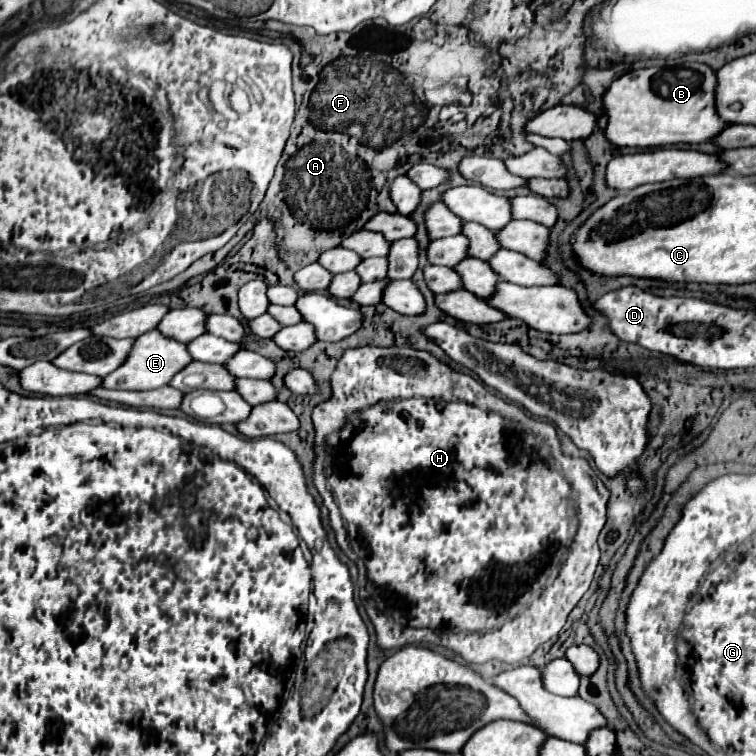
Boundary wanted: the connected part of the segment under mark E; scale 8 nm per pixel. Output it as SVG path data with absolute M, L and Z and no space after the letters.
M151 330L145 332L143 336L135 338L135 344L129 352L129 356L125 358L125 362L113 370L111 374L107 374L101 380L103 388L119 388L119 390L153 390L153 388L161 388L167 386L169 380L183 370L187 364L191 362L191 356L187 352L185 344L179 344L177 340L159 336L159 332Z

